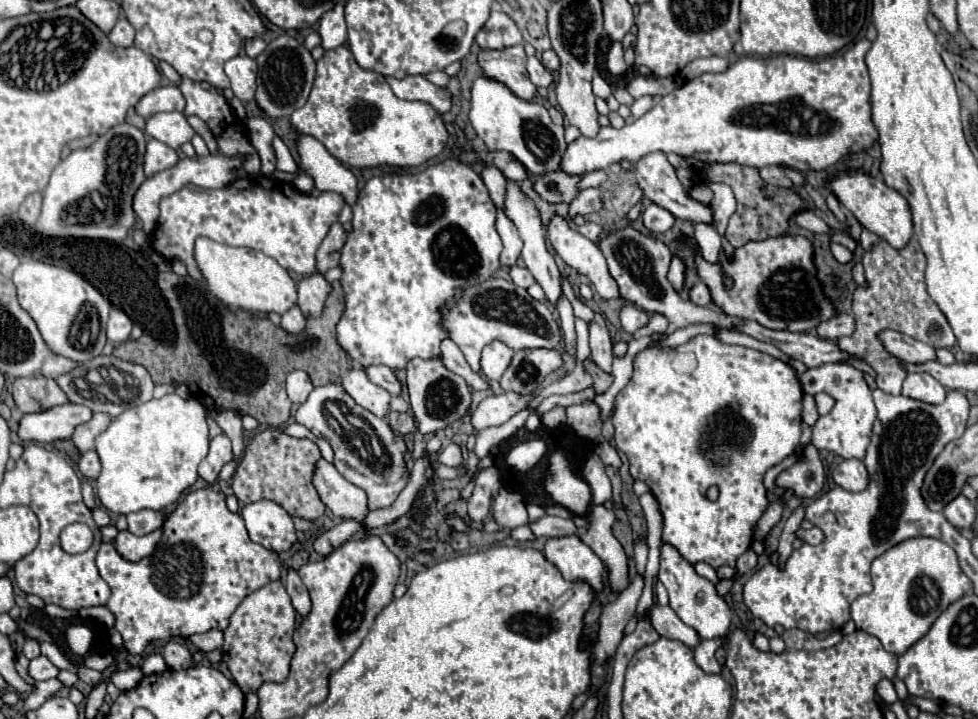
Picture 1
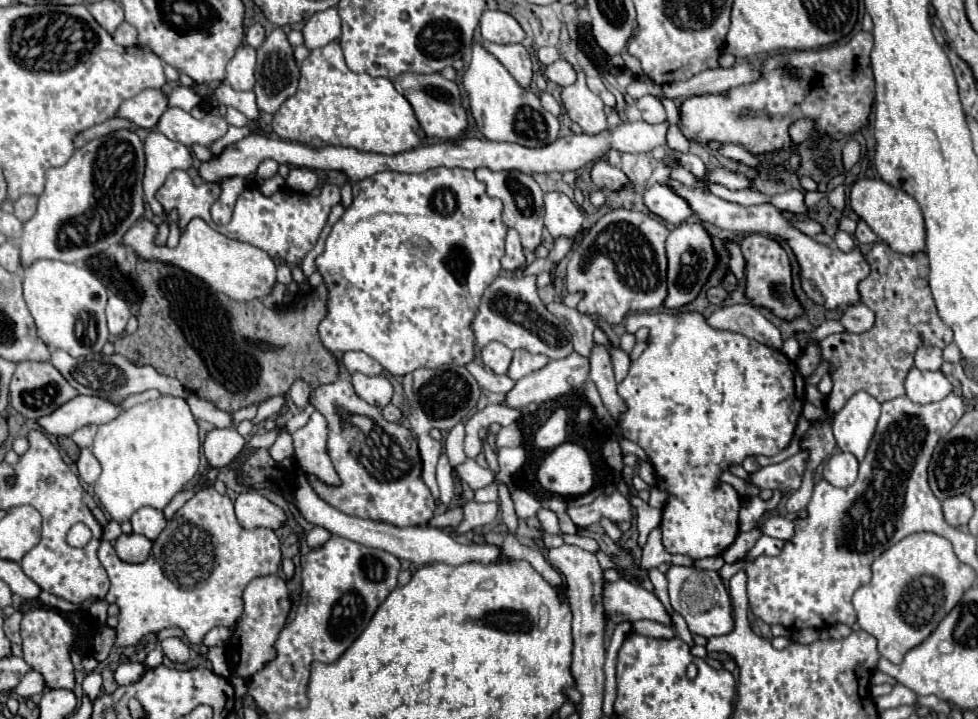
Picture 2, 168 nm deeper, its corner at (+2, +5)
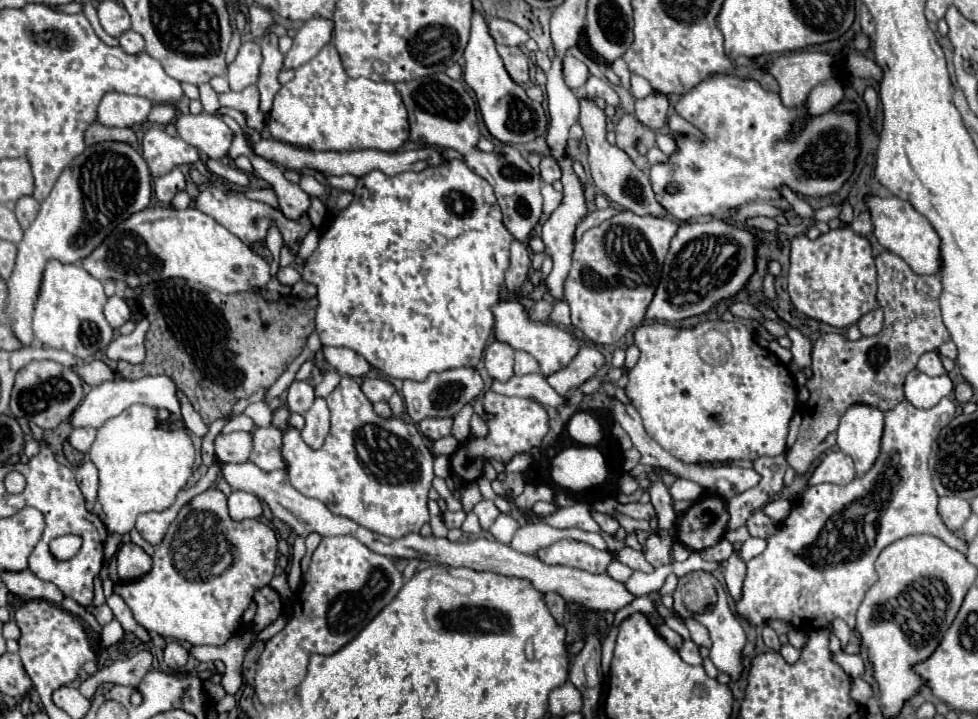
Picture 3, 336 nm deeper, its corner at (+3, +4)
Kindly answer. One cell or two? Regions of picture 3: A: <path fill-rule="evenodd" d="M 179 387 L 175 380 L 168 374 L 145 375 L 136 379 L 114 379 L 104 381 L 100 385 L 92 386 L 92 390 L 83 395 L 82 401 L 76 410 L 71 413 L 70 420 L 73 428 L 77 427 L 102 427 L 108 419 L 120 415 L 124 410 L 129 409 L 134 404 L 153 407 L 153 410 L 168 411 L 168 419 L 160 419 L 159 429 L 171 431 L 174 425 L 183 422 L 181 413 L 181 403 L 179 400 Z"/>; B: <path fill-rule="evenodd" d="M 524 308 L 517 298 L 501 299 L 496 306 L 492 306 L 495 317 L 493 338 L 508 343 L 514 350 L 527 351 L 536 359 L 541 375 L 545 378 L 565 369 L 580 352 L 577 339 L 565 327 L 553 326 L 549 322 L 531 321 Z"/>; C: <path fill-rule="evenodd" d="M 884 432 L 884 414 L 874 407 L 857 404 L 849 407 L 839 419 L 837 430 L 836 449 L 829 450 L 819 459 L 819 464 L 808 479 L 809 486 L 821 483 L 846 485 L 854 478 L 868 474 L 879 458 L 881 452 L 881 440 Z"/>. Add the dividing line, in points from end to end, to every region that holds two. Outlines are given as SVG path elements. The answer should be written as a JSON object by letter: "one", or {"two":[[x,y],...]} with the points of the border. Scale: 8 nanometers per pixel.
{"A":"one","B":"one","C":{"two":[[836,449],[840,449],[851,458],[857,477]]}}

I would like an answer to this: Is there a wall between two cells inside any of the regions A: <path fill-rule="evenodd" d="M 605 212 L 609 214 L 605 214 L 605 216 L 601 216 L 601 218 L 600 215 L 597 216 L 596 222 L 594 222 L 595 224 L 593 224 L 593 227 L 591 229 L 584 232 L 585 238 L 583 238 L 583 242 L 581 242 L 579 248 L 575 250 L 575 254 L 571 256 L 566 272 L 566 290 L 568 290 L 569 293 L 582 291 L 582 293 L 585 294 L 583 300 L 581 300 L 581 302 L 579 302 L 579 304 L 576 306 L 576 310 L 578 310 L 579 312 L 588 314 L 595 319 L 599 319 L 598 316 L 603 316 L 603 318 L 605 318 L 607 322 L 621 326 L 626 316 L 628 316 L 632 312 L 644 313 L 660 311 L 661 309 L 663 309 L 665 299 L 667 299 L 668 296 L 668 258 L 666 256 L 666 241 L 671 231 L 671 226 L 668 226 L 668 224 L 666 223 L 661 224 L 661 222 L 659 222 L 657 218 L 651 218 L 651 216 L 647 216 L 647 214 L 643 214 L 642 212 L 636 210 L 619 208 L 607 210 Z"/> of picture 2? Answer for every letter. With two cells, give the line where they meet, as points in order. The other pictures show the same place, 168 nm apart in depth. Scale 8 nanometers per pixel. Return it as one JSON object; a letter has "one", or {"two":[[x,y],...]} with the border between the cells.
{"A":"one"}

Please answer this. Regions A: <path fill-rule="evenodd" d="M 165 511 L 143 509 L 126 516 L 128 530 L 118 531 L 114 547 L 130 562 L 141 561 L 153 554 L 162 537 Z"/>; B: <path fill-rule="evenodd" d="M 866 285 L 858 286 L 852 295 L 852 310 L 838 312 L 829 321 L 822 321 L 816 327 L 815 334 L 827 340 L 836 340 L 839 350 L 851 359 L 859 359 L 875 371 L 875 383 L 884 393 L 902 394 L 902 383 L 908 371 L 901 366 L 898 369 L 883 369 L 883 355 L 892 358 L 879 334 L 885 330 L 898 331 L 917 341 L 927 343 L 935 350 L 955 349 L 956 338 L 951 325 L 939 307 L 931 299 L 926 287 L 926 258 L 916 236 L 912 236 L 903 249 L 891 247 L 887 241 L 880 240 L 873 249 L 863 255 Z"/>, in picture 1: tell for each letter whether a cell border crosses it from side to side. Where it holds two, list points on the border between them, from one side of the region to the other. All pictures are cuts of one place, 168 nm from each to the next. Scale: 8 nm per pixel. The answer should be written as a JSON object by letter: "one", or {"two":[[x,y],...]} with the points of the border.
{"A":{"two":[[161,527],[141,535],[134,534],[128,529]]},"B":{"two":[[851,311],[855,322],[854,330],[849,335],[842,336],[836,340]]}}

